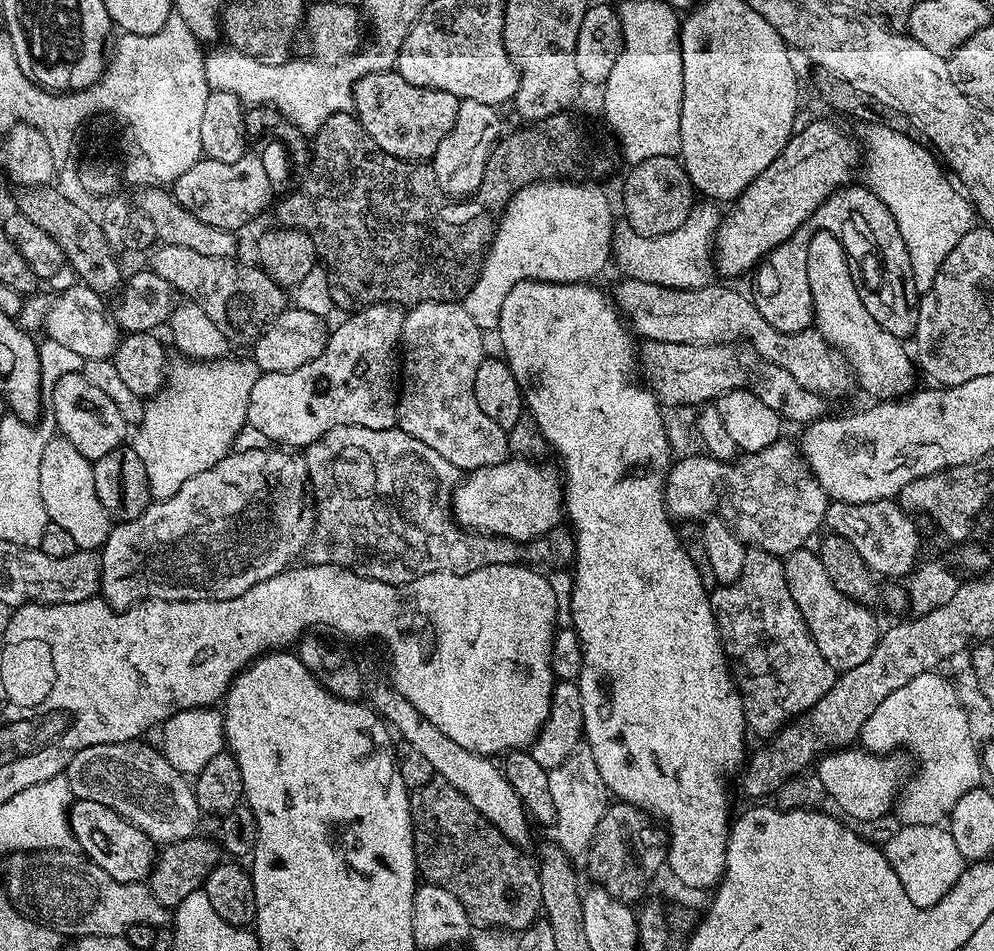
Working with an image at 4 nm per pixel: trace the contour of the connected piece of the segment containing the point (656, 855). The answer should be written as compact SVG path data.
M609 803L606 814L602 814L602 822L598 822L598 830L594 830L594 838L588 847L586 861L588 860L588 872L592 875L591 883L595 887L606 890L606 894L614 894L614 898L632 906L641 899L639 896L647 890L648 883L656 876L656 871L665 867L666 852L660 846L650 846L650 850L646 850L644 856L626 852L624 836L620 836L620 830L624 828L622 822L624 822L624 803Z

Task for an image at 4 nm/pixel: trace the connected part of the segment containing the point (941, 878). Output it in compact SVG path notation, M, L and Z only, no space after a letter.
M904 824L882 844L884 856L894 866L898 882L910 894L910 902L919 908L930 908L947 897L948 891L964 873L966 859L959 852L947 827L940 824Z

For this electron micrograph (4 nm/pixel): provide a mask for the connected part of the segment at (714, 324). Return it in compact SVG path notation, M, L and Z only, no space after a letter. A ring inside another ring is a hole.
M623 278L616 284L616 289L611 289L610 295L617 308L626 317L631 331L637 337L644 340L661 340L671 344L690 344L693 342L711 342L723 344L725 342L736 342L741 336L744 340L752 343L751 351L755 355L765 359L769 364L777 364L786 374L790 374L802 386L811 392L819 392L825 398L840 396L854 388L854 373L848 361L844 359L841 352L832 349L822 338L822 334L815 330L807 330L798 333L780 333L766 322L766 319L759 313L753 301L742 293L735 292L732 288L694 288L684 290L682 288L662 288L658 284Z

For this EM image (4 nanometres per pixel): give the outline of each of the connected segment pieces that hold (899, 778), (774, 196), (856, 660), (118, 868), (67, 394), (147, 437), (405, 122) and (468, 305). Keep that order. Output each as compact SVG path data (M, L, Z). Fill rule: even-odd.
M862 746L833 749L817 761L816 773L824 783L829 799L834 800L844 813L856 820L870 822L893 809L895 800L914 770L913 757L904 750L881 754Z
M812 120L802 128L793 131L782 154L778 154L778 158L774 158L774 162L770 162L770 166L766 166L766 170L762 170L762 174L758 174L750 186L746 186L743 194L736 197L731 205L732 212L723 213L714 245L714 268L719 275L720 272L724 276L751 273L772 248L793 239L798 233L796 231L807 220L813 219L815 211L830 198L832 192L853 183L852 175L858 172L862 164L862 148L857 137L855 140L846 129L839 128L832 120Z
M811 547L798 548L784 560L784 577L790 586L790 594L794 594L794 602L802 610L802 618L818 646L822 650L822 658L830 662L837 673L850 670L866 662L870 654L874 654L874 646L880 640L882 627L876 621L871 607L844 596L832 584L826 568Z
M73 799L68 823L72 825L72 835L79 851L102 866L110 878L138 884L147 881L152 875L152 865L156 863L158 855L157 845L138 826L134 826L110 806L102 806L102 802Z
M65 371L56 379L55 384L51 385L50 392L52 392L53 416L51 419L54 421L59 435L63 439L74 442L78 452L87 460L95 462L98 458L110 454L110 450L119 448L125 443L126 437L129 435L129 425L124 419L122 410L118 410L118 406L114 406L110 394L98 390L98 386L94 386L94 382L87 380L83 371Z
M229 358L198 360L181 359L181 364L174 363L167 373L167 381L163 388L145 403L144 416L138 422L140 428L131 437L130 446L142 458L142 466L146 466L148 485L152 491L153 501L168 500L178 490L182 490L182 482L186 482L196 472L210 470L222 457L233 451L238 430L248 423L248 403L250 390L254 390L254 382L262 375L255 359L228 360Z
M398 71L366 74L353 86L354 115L361 126L386 150L400 160L427 161L438 150L442 138L450 134L454 118L458 118L460 97L446 94L446 90L434 90L408 84Z
M557 178L554 180L542 180L539 184L531 184L530 186L526 186L522 190L518 190L513 196L510 203L508 203L508 207L504 210L504 215L500 217L500 225L496 227L496 236L492 239L492 247L489 248L487 256L484 258L484 264L480 267L480 273L478 274L478 282L474 282L474 286L472 289L468 291L467 296L464 297L462 303L464 309L466 310L466 314L470 314L470 318L474 318L474 322L477 326L480 327L481 332L485 334L495 333L500 326L500 315L502 314L502 302L506 298L506 294L510 294L510 290L513 286L515 286L518 282L522 282L523 280L549 280L552 284L578 284L581 282L588 282L591 281L593 278L592 276L596 276L599 274L600 271L603 270L604 267L607 266L608 260L610 264L610 257L612 256L612 233L614 231L614 219L612 220L612 204L608 201L608 196L606 193L603 192L602 189L599 188L596 184L580 184L584 182L569 182L567 179L564 178Z

